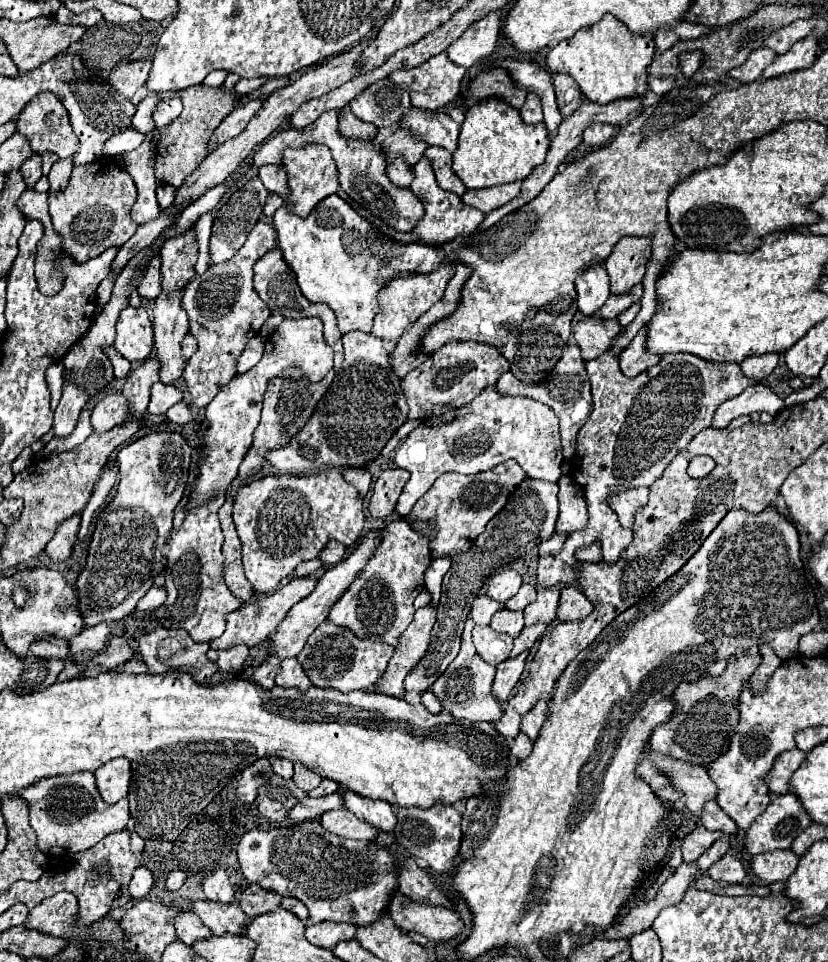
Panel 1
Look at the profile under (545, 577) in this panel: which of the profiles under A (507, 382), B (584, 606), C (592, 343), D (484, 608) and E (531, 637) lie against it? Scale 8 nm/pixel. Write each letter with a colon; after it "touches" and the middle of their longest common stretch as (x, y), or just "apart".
A: touches (589, 413)
B: touches (569, 585)
C: touches (599, 355)
D: apart
E: apart

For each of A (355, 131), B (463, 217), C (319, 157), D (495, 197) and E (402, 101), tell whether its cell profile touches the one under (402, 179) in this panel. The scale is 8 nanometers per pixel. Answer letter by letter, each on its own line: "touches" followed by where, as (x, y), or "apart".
A: apart
B: touches (413, 176)
C: apart
D: apart
E: apart

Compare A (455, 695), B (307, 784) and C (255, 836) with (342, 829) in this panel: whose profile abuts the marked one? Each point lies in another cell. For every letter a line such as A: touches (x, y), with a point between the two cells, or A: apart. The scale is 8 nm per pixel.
A: apart
B: apart
C: touches (341, 836)

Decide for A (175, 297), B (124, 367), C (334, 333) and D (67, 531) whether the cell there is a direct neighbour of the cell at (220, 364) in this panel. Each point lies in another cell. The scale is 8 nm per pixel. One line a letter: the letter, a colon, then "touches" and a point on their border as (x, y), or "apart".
A: touches (185, 311)
B: apart
C: touches (253, 281)
D: apart

